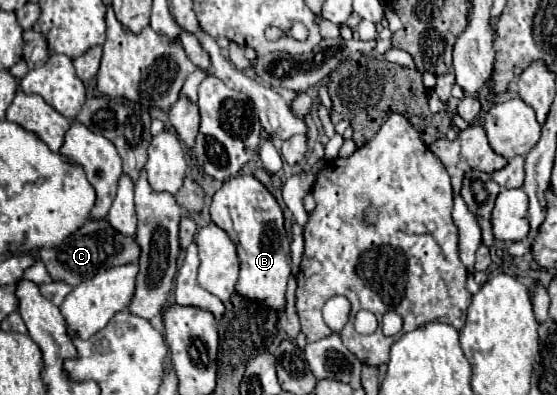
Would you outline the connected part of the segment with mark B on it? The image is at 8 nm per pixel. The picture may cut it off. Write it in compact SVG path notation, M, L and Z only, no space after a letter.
M239 173L231 177L213 195L211 219L233 239L241 261L241 271L235 289L249 299L265 299L269 307L285 309L285 287L291 275L289 237L283 227L283 211L269 189L251 173Z

